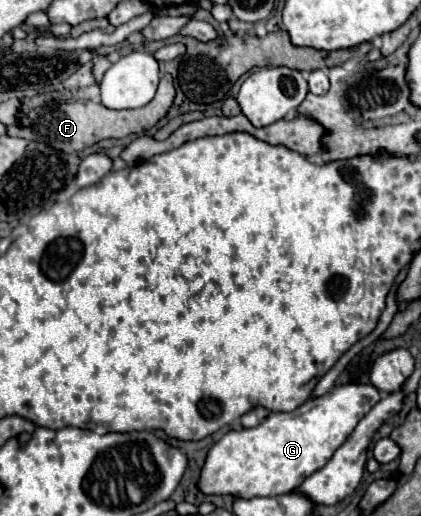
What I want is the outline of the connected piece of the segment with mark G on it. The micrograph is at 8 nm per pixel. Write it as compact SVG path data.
M343 384L335 386L331 394L307 400L307 404L293 412L269 412L255 428L231 430L211 446L201 470L199 488L205 494L231 494L237 498L287 494L295 484L301 484L331 460L357 422L379 400L381 394L371 384Z

